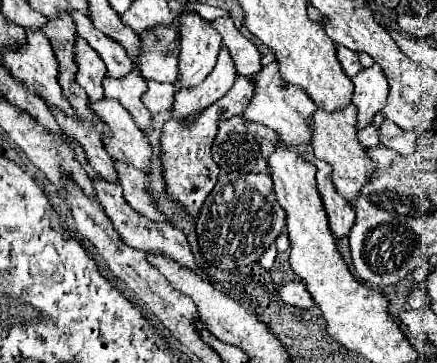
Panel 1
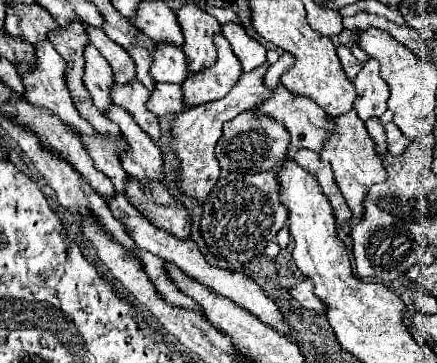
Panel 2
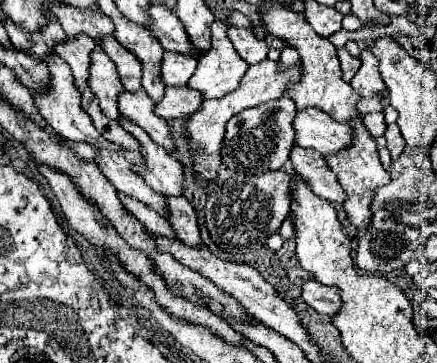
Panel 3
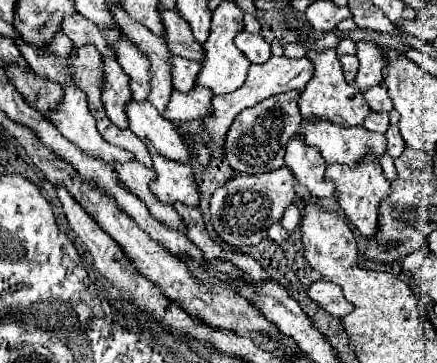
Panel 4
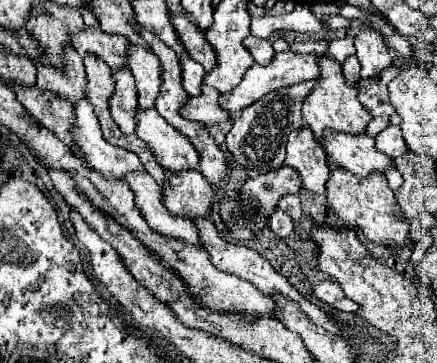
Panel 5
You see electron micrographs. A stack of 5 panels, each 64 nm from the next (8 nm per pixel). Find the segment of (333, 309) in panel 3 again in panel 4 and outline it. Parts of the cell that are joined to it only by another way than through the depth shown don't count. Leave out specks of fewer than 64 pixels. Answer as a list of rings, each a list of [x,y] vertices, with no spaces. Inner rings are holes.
[[[318,280],[312,282],[310,288],[306,290],[308,298],[312,298],[324,312],[328,312],[334,318],[346,316],[348,312],[352,312],[352,304],[348,304],[342,296],[342,288],[338,284],[326,282],[326,280]]]

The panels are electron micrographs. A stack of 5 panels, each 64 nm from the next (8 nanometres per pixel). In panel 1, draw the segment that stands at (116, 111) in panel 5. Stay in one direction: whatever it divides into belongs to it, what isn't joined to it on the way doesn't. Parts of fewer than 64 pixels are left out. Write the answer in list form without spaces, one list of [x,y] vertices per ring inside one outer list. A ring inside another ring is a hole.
[[[76,36],[76,66],[76,82],[86,90],[88,98],[102,100],[102,78],[106,76],[104,62],[80,36]]]

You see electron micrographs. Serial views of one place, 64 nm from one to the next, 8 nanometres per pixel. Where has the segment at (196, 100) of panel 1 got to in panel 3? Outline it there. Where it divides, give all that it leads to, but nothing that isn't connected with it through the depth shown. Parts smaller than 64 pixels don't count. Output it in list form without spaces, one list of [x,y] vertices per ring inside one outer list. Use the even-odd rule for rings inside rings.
[[[220,20],[212,24],[212,48],[200,56],[198,68],[188,80],[188,88],[202,92],[204,100],[222,98],[232,92],[248,70],[248,64],[226,38],[226,30],[228,26]]]

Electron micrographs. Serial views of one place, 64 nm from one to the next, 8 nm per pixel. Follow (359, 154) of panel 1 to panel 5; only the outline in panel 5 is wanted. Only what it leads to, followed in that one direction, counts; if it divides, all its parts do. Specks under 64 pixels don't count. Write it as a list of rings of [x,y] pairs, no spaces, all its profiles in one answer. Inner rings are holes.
[[[334,166],[330,170],[328,182],[326,182],[326,196],[330,206],[334,208],[338,220],[352,230],[358,230],[364,234],[366,240],[378,242],[378,244],[400,244],[410,246],[410,234],[408,234],[408,222],[400,216],[400,208],[396,206],[394,192],[388,186],[388,180],[384,176],[368,176],[368,180],[360,180],[358,176],[352,176],[346,168]],[[398,214],[398,218],[394,216]]]

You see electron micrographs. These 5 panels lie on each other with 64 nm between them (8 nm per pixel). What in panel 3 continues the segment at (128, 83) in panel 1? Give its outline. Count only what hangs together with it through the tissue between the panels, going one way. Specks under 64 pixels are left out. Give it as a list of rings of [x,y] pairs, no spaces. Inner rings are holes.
[[[140,88],[140,92],[128,92],[128,90],[120,92],[118,110],[124,116],[128,116],[134,124],[138,124],[158,146],[162,146],[168,152],[174,148],[168,124],[166,120],[154,114],[154,102],[144,92],[144,88]]]

